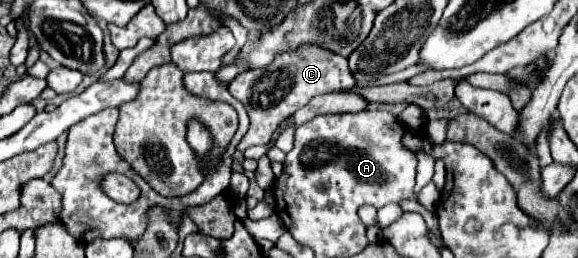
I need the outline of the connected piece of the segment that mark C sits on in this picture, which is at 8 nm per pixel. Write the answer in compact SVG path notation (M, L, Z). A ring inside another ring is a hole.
M300 47L294 53L286 53L276 57L268 67L262 69L250 69L246 73L240 73L230 83L230 93L240 99L250 115L250 129L242 137L238 149L248 149L252 145L266 145L270 141L270 135L276 131L276 127L290 117L294 111L304 107L312 97L352 89L354 87L354 75L350 75L348 59L342 55L334 55L332 51L326 51L322 47ZM272 87L282 87L282 97L274 93Z

